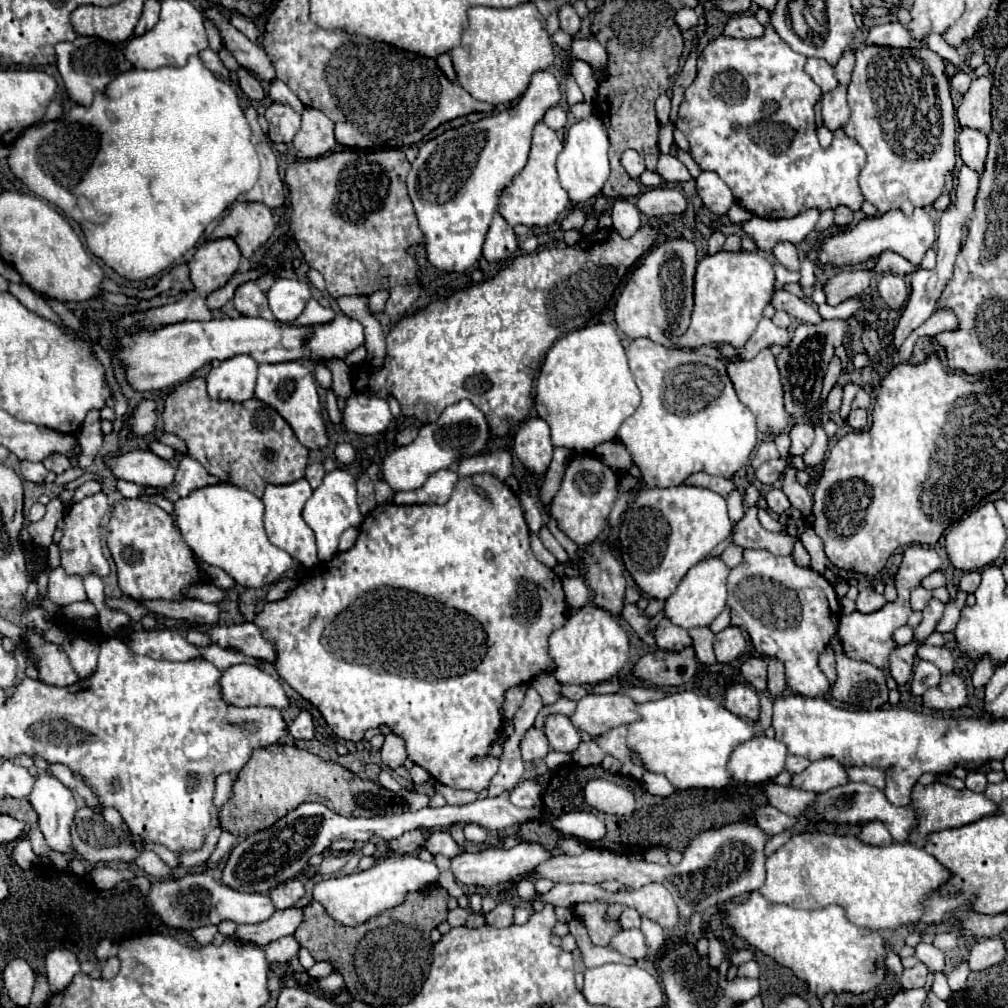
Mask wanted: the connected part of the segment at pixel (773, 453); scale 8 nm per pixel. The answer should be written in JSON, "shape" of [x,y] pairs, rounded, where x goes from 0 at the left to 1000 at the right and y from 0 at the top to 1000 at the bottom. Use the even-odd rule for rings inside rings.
{"shape":[[[756,438],[756,440],[750,442],[750,448],[746,450],[744,462],[746,462],[746,464],[752,464],[754,460],[758,460],[758,458],[764,456],[764,454],[774,454],[774,450],[772,450],[768,438]]]}

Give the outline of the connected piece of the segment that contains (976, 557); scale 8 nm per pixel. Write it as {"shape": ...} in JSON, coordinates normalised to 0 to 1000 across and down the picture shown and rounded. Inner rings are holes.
{"shape":[[[980,498],[970,503],[968,507],[966,505],[938,528],[938,550],[944,562],[950,565],[958,565],[958,567],[972,565],[978,560],[984,560],[986,556],[992,554],[996,538],[998,538],[998,524],[988,508],[987,500]]]}

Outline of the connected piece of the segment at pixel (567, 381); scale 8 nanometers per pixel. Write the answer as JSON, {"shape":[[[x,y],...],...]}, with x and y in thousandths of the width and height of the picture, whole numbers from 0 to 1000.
{"shape":[[[589,321],[573,325],[544,347],[540,369],[532,377],[532,407],[544,419],[548,440],[569,448],[587,448],[593,440],[609,437],[615,421],[635,403],[635,387],[625,371],[623,357],[611,325]]]}

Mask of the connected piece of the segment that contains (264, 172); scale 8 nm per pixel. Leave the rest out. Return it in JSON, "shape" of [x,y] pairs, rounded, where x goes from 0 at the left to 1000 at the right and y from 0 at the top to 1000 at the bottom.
{"shape":[[[244,109],[246,121],[250,125],[250,135],[252,135],[252,145],[256,149],[256,157],[258,157],[258,177],[252,183],[252,187],[248,187],[246,190],[238,192],[240,200],[262,200],[268,206],[276,206],[282,202],[282,183],[276,175],[276,163],[274,163],[274,153],[268,147],[268,141],[264,137],[264,133],[258,129],[256,121],[254,121],[254,111]]]}

